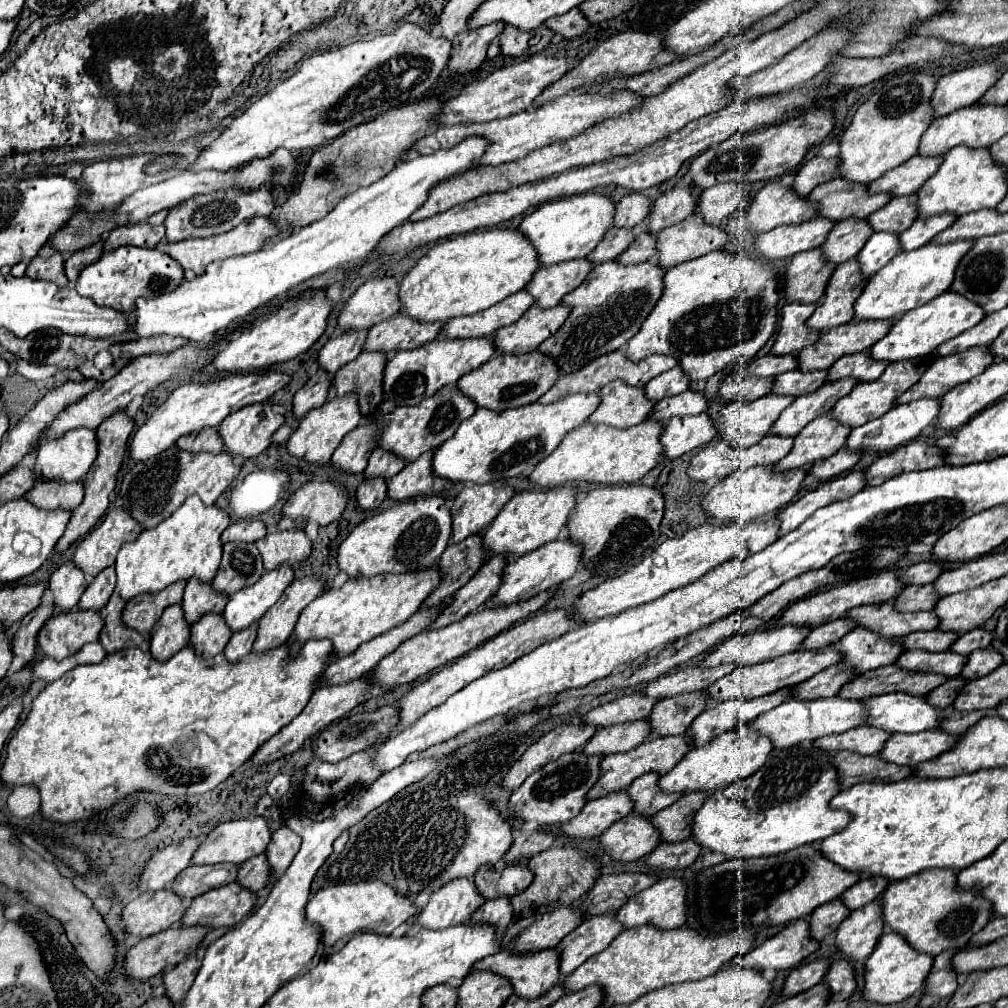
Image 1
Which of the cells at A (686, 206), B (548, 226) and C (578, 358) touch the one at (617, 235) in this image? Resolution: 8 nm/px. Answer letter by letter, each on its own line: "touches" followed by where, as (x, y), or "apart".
A: apart
B: touches (600, 241)
C: touches (604, 261)

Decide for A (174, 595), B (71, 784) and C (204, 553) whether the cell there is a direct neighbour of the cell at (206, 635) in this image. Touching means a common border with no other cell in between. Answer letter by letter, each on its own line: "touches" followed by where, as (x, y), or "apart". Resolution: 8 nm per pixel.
A: apart
B: touches (203, 656)
C: apart

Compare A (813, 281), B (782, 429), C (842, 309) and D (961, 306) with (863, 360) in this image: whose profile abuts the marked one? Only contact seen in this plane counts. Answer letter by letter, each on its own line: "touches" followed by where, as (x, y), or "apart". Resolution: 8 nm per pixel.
A: apart
B: touches (844, 377)
C: apart
D: touches (878, 359)

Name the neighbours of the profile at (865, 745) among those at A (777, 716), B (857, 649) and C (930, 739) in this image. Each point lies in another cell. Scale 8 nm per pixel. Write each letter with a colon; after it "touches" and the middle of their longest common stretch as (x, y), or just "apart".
A: touches (839, 732)
B: apart
C: touches (884, 744)

